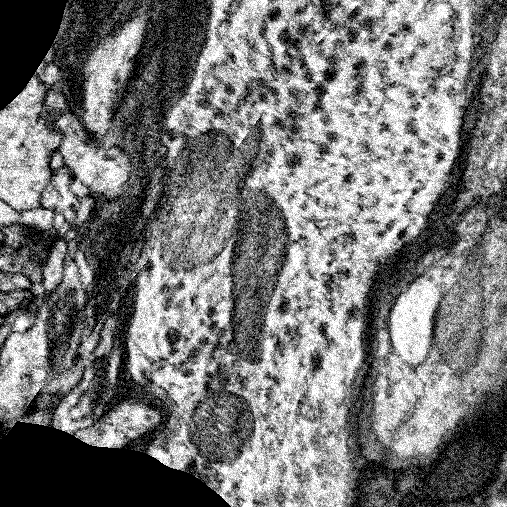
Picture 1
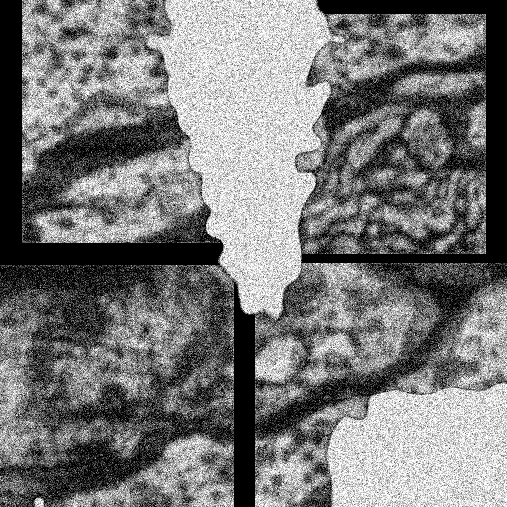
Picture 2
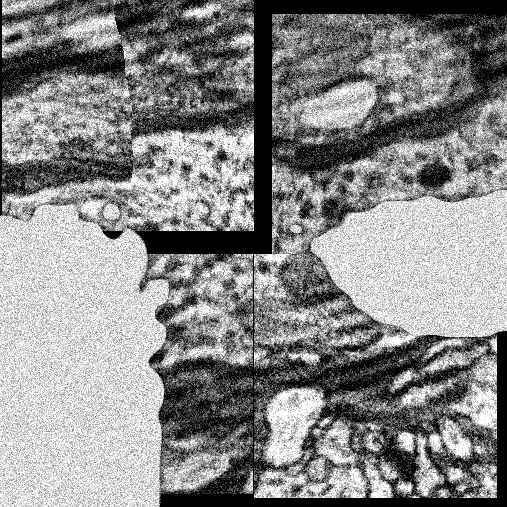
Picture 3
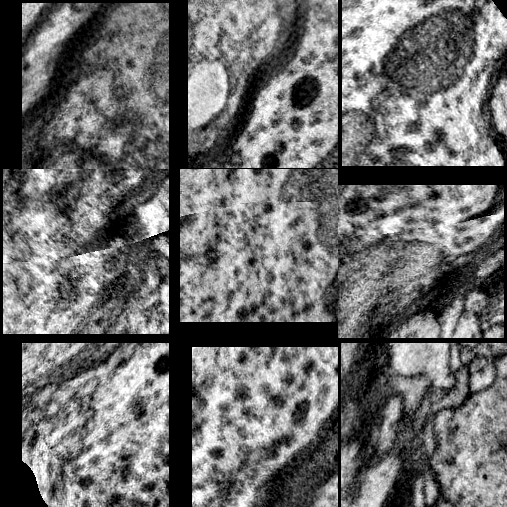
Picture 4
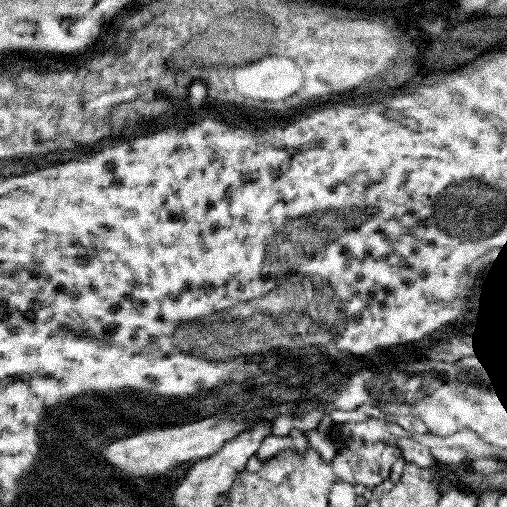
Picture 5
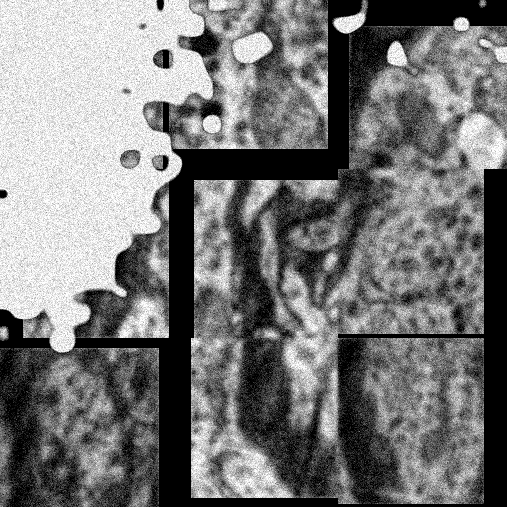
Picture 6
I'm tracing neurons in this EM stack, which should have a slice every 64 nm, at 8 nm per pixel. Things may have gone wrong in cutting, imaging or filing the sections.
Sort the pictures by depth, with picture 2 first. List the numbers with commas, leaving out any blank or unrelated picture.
2, 6, 4, 3, 1, 5

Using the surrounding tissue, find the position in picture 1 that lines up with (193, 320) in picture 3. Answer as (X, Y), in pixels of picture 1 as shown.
(226, 100)

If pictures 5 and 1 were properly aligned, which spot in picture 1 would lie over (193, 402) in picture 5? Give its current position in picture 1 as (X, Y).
(147, 123)

